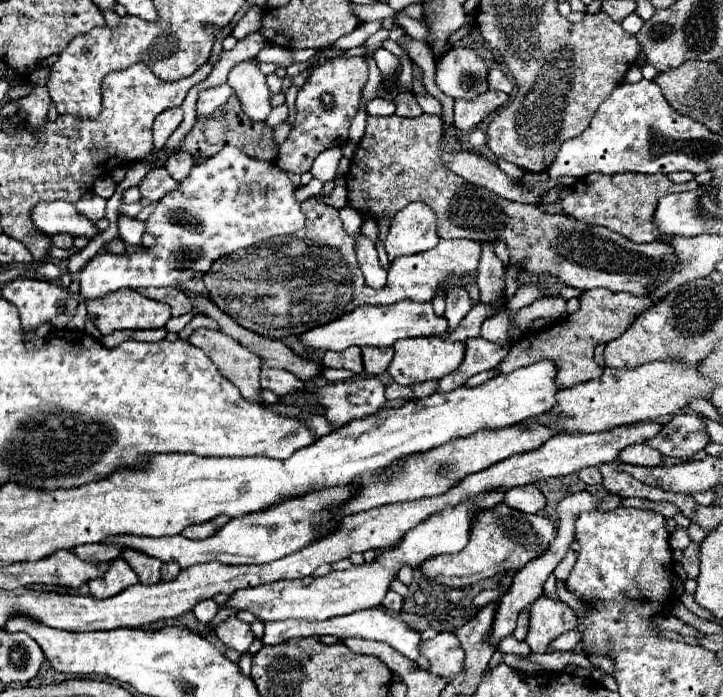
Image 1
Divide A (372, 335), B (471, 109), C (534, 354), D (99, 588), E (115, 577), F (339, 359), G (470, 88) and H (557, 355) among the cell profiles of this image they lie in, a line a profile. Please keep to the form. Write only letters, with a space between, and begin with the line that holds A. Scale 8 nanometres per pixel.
A
B
C H
D E
F
G

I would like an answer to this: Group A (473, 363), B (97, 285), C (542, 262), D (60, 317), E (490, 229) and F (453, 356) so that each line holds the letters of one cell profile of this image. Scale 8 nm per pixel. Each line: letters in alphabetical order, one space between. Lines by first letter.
A
B
C E
D
F

